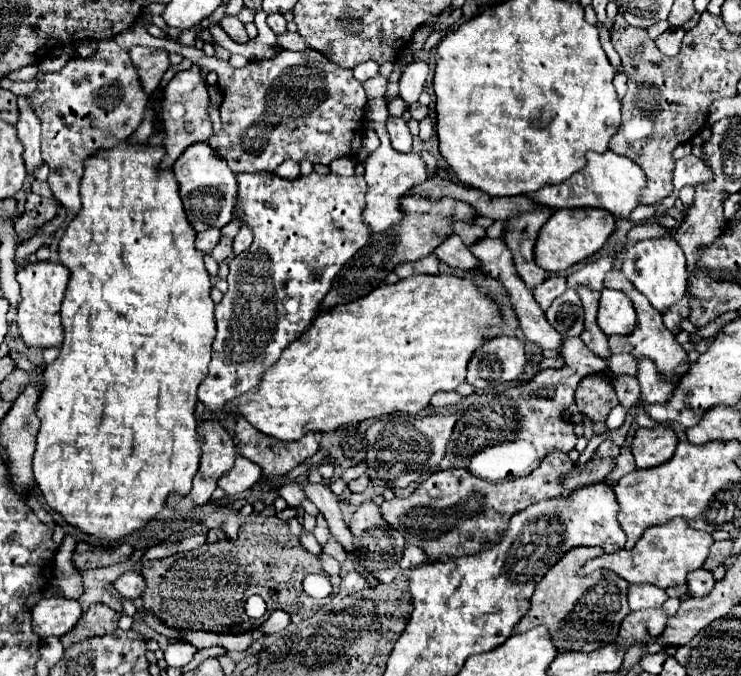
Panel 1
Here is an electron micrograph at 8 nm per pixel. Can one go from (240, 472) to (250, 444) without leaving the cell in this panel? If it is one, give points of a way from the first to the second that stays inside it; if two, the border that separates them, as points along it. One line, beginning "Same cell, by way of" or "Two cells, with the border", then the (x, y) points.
Two cells, with the border (237, 455), (243, 456), (244, 458), (251, 460), (252, 462), (254, 462), (254, 464), (257, 464), (261, 468), (260, 484)

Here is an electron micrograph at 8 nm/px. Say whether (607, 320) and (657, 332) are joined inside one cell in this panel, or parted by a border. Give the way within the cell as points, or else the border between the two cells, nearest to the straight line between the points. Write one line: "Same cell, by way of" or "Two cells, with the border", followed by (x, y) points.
Two cells, with the border (605, 287), (624, 292), (633, 302), (637, 312), (636, 327), (632, 333), (609, 337)

